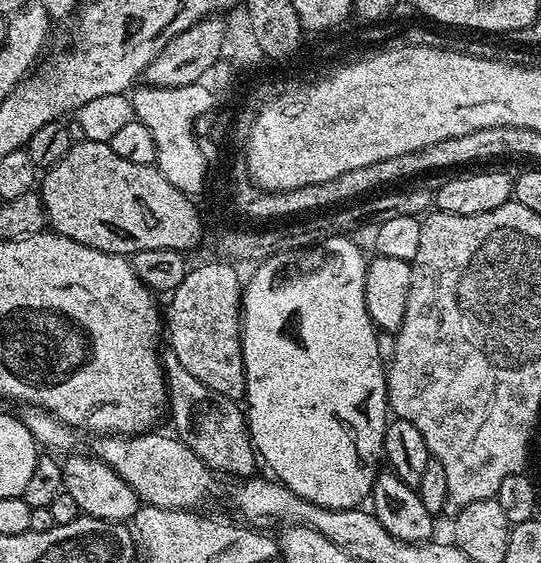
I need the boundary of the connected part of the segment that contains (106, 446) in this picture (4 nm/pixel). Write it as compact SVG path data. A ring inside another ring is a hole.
M148 433L146 435L104 435L96 438L93 454L95 458L100 459L109 469L113 469L123 480L137 492L140 500L149 506L159 506L165 509L188 510L202 508L202 503L211 495L211 490L215 487L216 476L197 453L193 453L186 444L178 437L167 435L155 435Z

